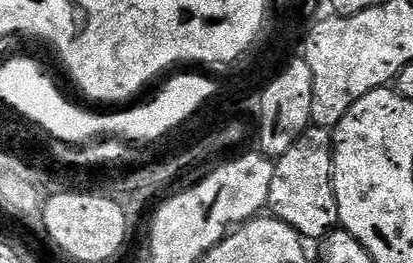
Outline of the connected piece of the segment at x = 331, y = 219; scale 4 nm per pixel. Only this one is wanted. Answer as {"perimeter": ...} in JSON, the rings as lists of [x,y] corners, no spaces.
{"perimeter":[[[307,127],[292,149],[276,160],[266,207],[273,218],[287,223],[306,241],[321,241],[339,226],[334,192],[334,144],[327,128]]]}

